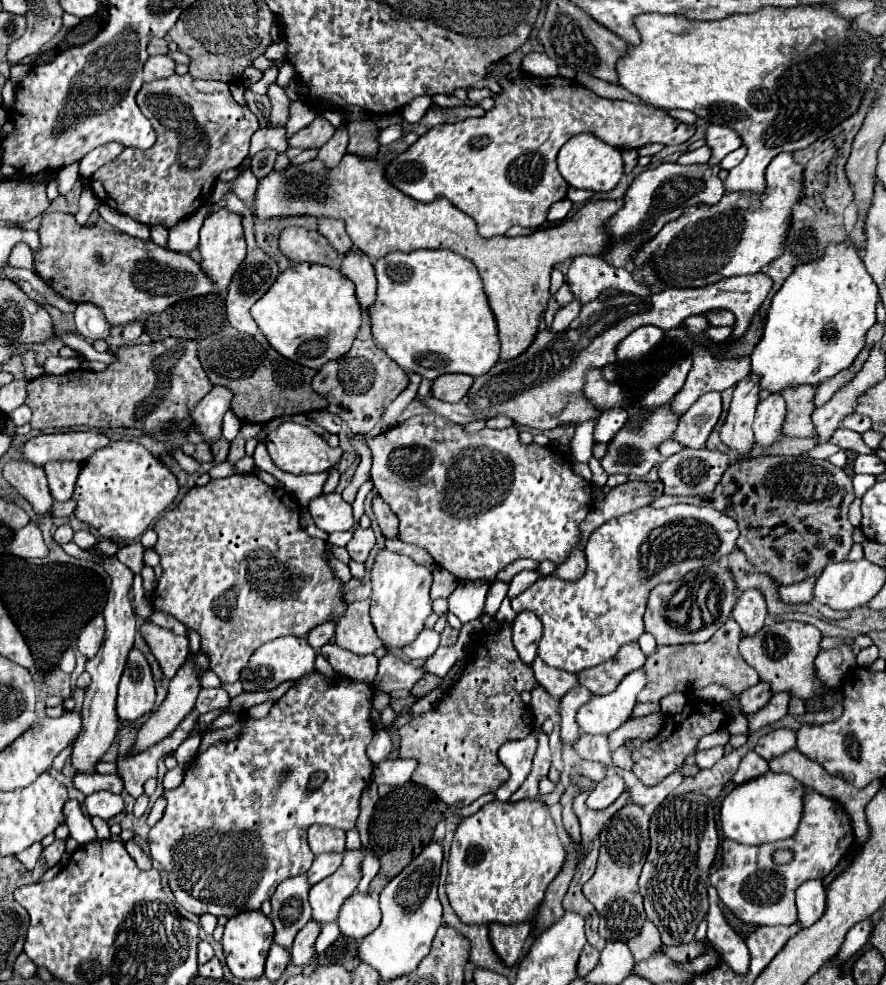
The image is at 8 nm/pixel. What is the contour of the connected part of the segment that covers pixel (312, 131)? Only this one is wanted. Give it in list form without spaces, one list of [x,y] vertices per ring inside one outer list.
[[[316,117],[308,127],[300,129],[288,139],[290,147],[308,149],[308,147],[322,147],[334,135],[334,125],[330,125],[324,117]]]

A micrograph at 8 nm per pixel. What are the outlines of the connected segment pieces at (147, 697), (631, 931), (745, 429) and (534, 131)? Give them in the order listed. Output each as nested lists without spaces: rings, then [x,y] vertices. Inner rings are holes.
[[[130,649],[118,687],[116,713],[120,719],[138,721],[152,713],[156,699],[152,669],[140,649]]]
[[[628,803],[616,817],[612,817],[600,833],[602,847],[598,857],[596,873],[588,883],[584,883],[584,895],[594,905],[600,915],[600,937],[606,941],[628,941],[640,935],[646,921],[646,911],[642,897],[638,893],[638,877],[646,861],[650,841],[648,841],[648,815],[640,805]]]
[[[746,375],[734,389],[734,399],[728,417],[720,429],[720,439],[730,449],[738,451],[740,459],[748,459],[754,445],[752,421],[756,405],[758,405],[758,377]]]
[[[524,75],[514,83],[500,77],[498,81],[504,87],[504,93],[496,97],[496,107],[486,113],[482,119],[466,119],[454,125],[438,125],[422,135],[408,151],[394,157],[386,167],[386,177],[396,189],[414,197],[416,201],[434,201],[436,197],[448,199],[456,209],[470,215],[482,237],[498,237],[504,235],[512,225],[522,227],[540,227],[546,221],[546,213],[552,203],[562,201],[566,197],[568,183],[562,179],[556,167],[556,155],[560,147],[578,133],[590,133],[600,141],[616,147],[616,149],[638,149],[648,143],[662,145],[682,145],[686,143],[696,125],[682,123],[672,119],[664,109],[634,105],[628,101],[606,99],[586,89],[580,83],[572,83],[564,77],[532,77]]]

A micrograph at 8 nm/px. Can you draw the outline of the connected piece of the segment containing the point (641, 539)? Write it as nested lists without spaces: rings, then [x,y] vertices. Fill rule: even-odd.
[[[684,503],[666,507],[666,509],[642,507],[628,515],[606,521],[604,525],[592,531],[592,537],[588,537],[588,545],[586,545],[588,569],[582,579],[566,583],[556,575],[542,577],[534,585],[530,585],[524,593],[512,599],[512,609],[516,613],[532,611],[542,621],[544,635],[538,643],[538,657],[546,665],[552,665],[570,673],[580,673],[582,669],[590,669],[594,665],[600,665],[612,659],[622,645],[640,639],[640,635],[644,633],[642,615],[646,609],[646,599],[658,583],[678,581],[692,569],[700,569],[704,565],[720,561],[722,557],[732,553],[732,549],[736,547],[736,539],[738,539],[736,521],[732,521],[730,517],[726,517],[724,513],[712,507],[696,507],[696,505],[684,505]],[[642,553],[648,553],[648,573],[644,571],[640,561]]]

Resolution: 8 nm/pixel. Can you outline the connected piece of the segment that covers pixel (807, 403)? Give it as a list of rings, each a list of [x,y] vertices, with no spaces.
[[[802,385],[796,389],[786,389],[782,397],[786,399],[788,405],[788,415],[784,423],[784,435],[788,437],[810,437],[814,435],[814,425],[812,425],[812,413],[816,409],[814,405],[814,387],[812,385]]]

